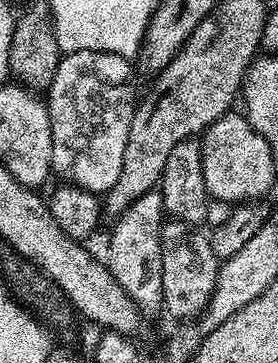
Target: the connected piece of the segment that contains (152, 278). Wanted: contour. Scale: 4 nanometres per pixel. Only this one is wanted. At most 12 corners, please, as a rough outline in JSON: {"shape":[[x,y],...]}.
{"shape":[[163,198],[114,219],[107,271],[140,311],[162,296]]}

